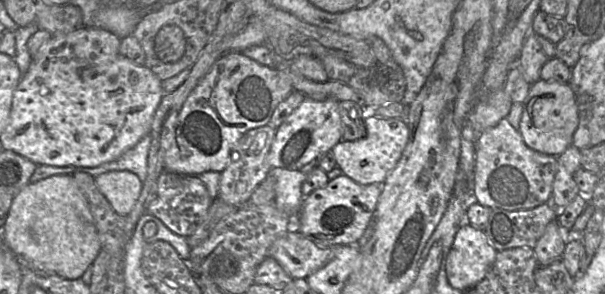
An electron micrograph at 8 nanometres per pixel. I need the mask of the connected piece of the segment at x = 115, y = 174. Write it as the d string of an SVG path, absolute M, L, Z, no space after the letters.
M116 170L95 177L95 183L119 215L128 215L137 203L143 183L133 172Z

